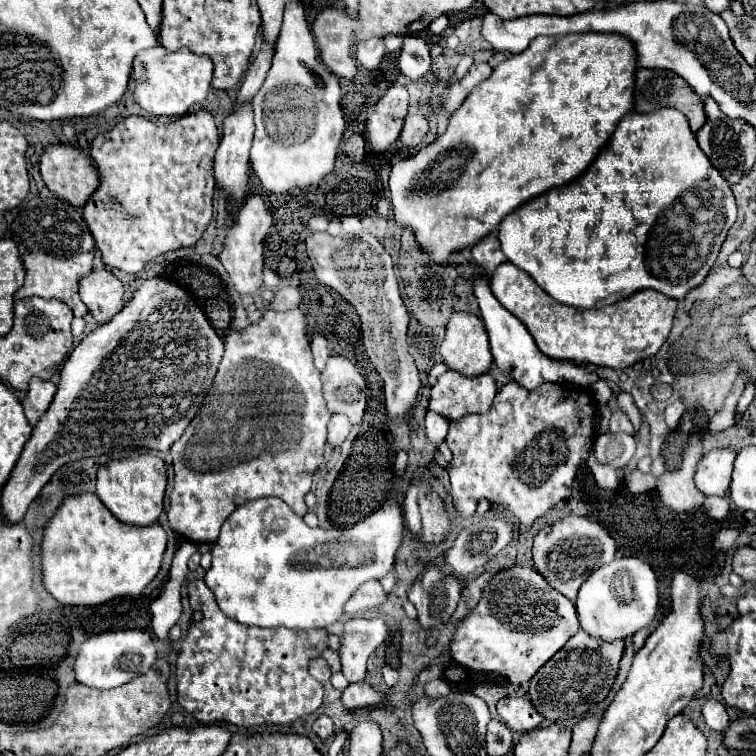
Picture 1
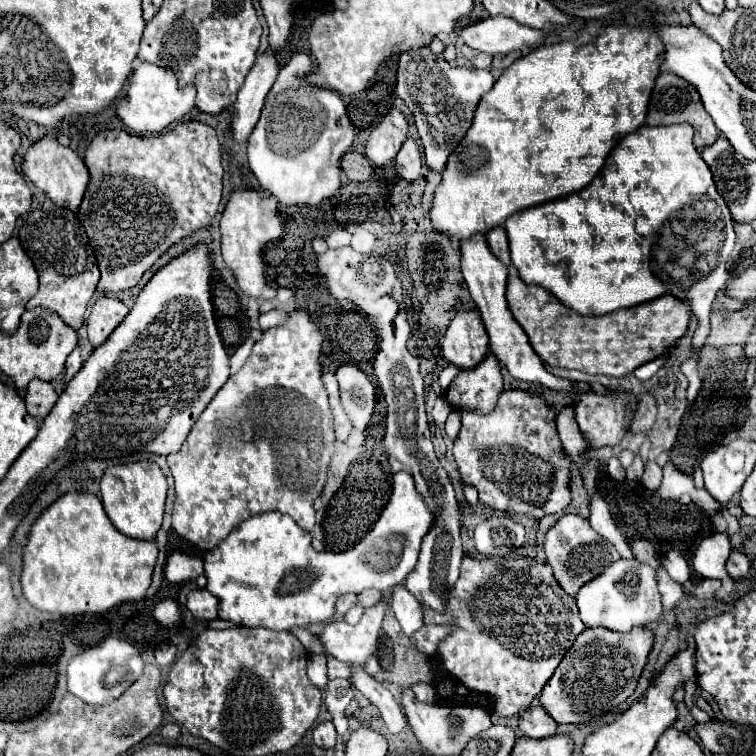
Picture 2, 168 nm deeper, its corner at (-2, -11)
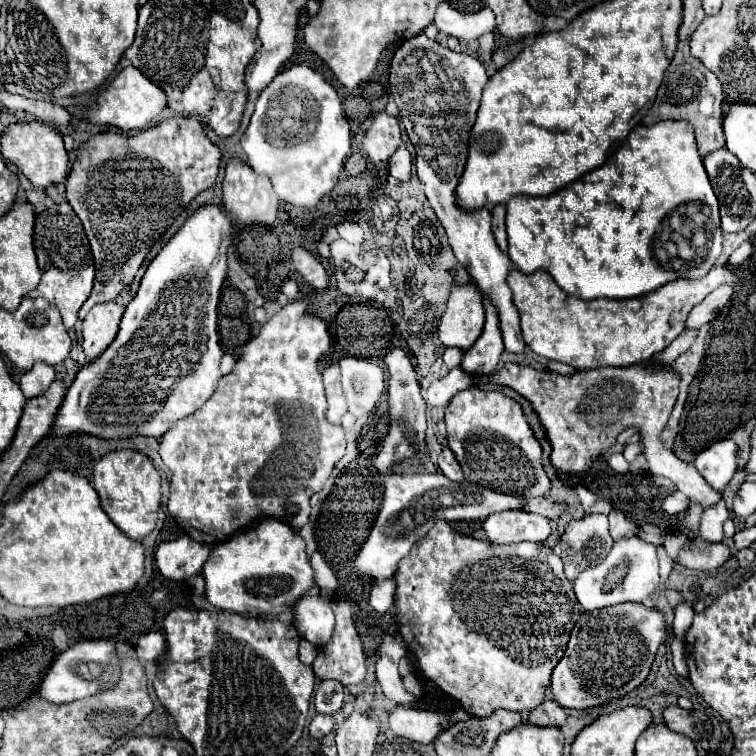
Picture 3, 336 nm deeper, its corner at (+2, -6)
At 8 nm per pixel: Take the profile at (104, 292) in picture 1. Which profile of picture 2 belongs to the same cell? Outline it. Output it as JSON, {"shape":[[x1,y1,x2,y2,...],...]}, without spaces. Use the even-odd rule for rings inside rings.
{"shape":[[99,297,87,319,87,337,91,345,99,347,101,343,105,343,127,313,129,309,121,301,113,297]]}

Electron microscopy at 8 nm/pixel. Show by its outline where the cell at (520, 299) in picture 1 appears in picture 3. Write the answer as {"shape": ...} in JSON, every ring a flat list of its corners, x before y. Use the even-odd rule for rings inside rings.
{"shape":[[713,266,711,272,701,280,675,280,655,292,629,300,599,298,583,302,581,310,581,300,563,294,563,290,545,270,537,270,531,276,525,276,519,270,511,270,507,276,507,284,513,292,513,304,521,316,525,344,535,354,569,364,577,370,591,370,601,366,633,366,647,362,653,354,667,348,683,332,687,314,707,294,711,294,721,284,737,286,741,282,741,274,725,266]]}

